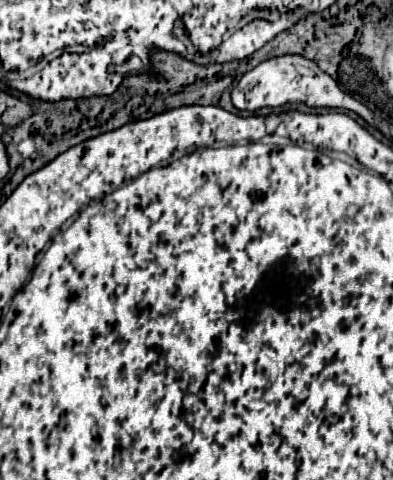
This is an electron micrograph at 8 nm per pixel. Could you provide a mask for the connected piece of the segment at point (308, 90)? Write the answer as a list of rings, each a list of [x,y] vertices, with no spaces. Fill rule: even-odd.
[[[281,55],[267,59],[247,71],[237,87],[233,89],[233,105],[241,111],[257,111],[261,107],[279,107],[285,103],[307,103],[309,107],[339,107],[339,109],[349,109],[361,115],[369,125],[377,123],[375,113],[371,113],[365,105],[355,101],[351,95],[343,93],[337,85],[337,81],[323,73],[315,61],[299,57],[299,55]]]

